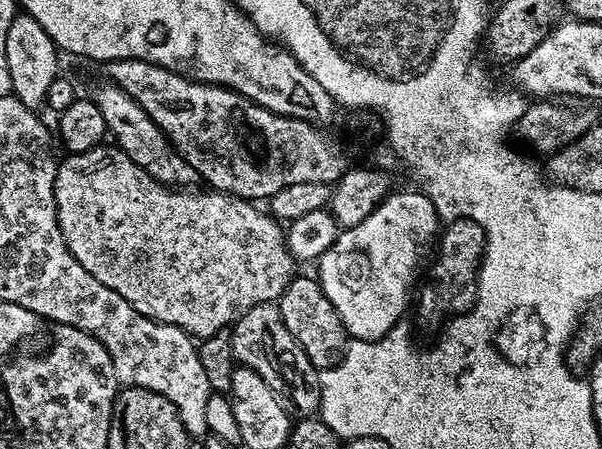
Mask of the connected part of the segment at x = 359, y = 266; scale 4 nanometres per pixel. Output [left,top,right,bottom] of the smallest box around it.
[316,192,440,340]

